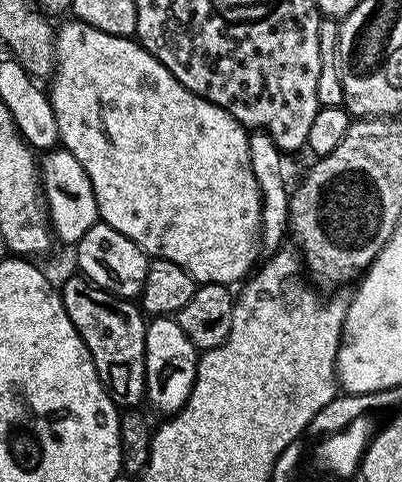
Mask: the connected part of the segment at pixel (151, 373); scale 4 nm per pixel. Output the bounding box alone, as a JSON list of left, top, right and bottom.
[145,316,199,416]

